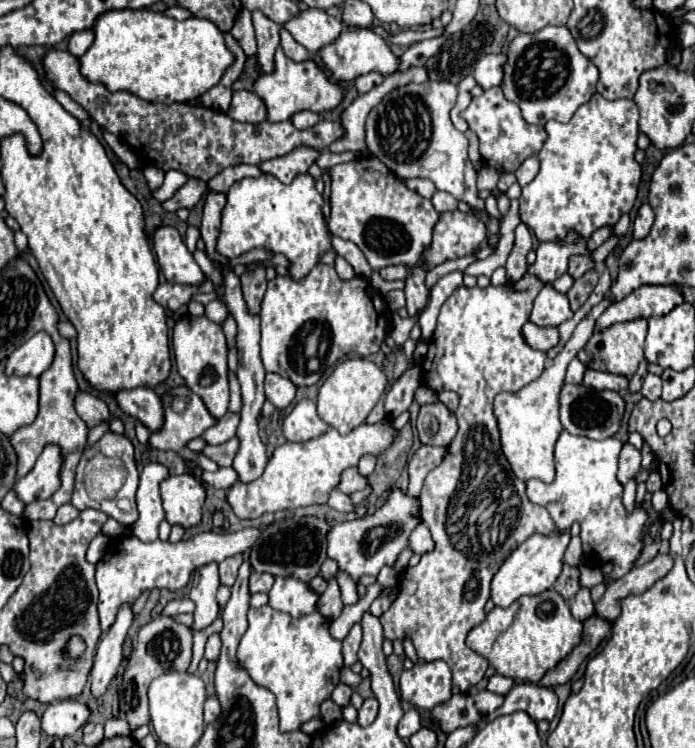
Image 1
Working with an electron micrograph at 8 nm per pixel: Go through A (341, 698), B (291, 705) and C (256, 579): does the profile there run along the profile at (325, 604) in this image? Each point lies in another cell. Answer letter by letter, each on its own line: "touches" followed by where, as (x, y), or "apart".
A: apart
B: touches (323, 616)
C: apart

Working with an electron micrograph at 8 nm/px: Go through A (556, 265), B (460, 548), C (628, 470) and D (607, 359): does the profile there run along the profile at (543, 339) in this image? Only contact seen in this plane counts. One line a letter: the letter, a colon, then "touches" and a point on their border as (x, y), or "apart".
A: apart
B: touches (527, 341)
C: apart
D: apart

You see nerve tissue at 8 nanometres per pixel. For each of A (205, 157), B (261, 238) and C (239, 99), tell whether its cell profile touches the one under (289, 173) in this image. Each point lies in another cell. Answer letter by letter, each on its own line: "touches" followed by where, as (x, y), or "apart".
A: touches (291, 151)
B: touches (282, 181)
C: apart

